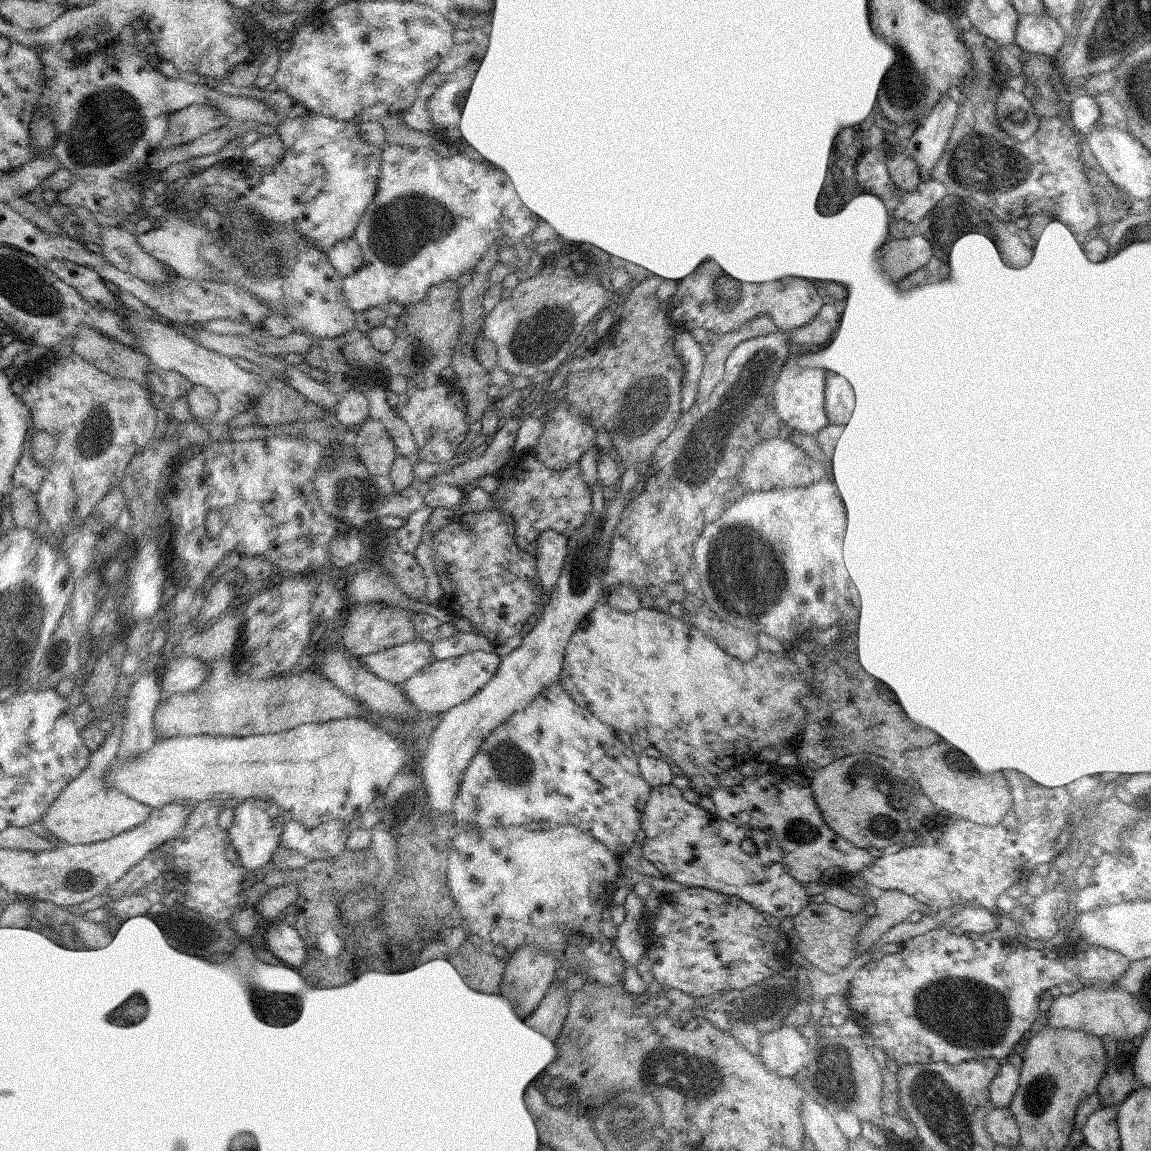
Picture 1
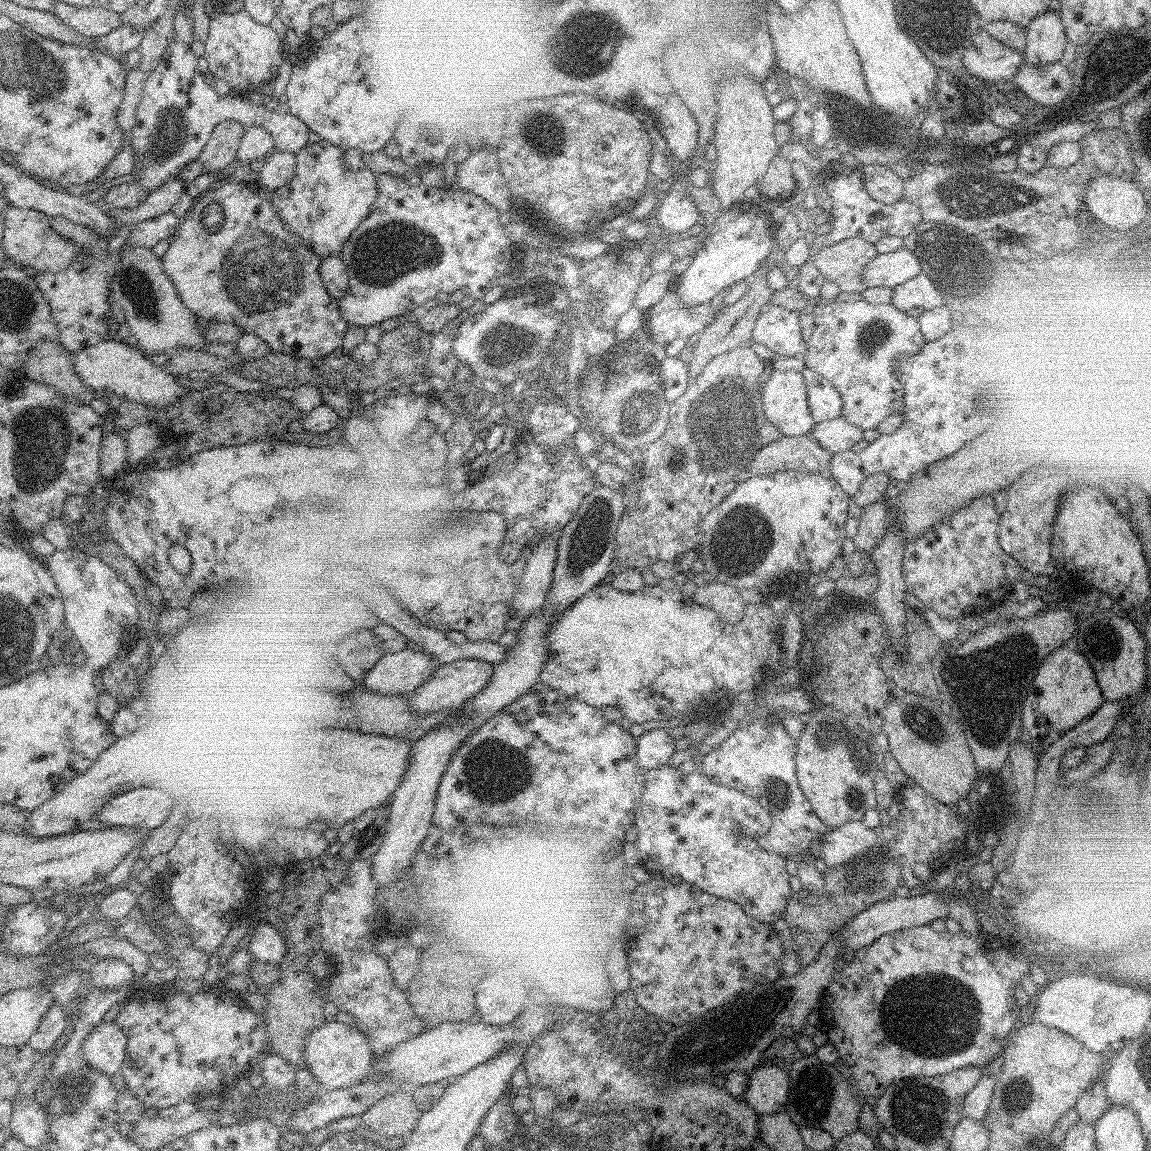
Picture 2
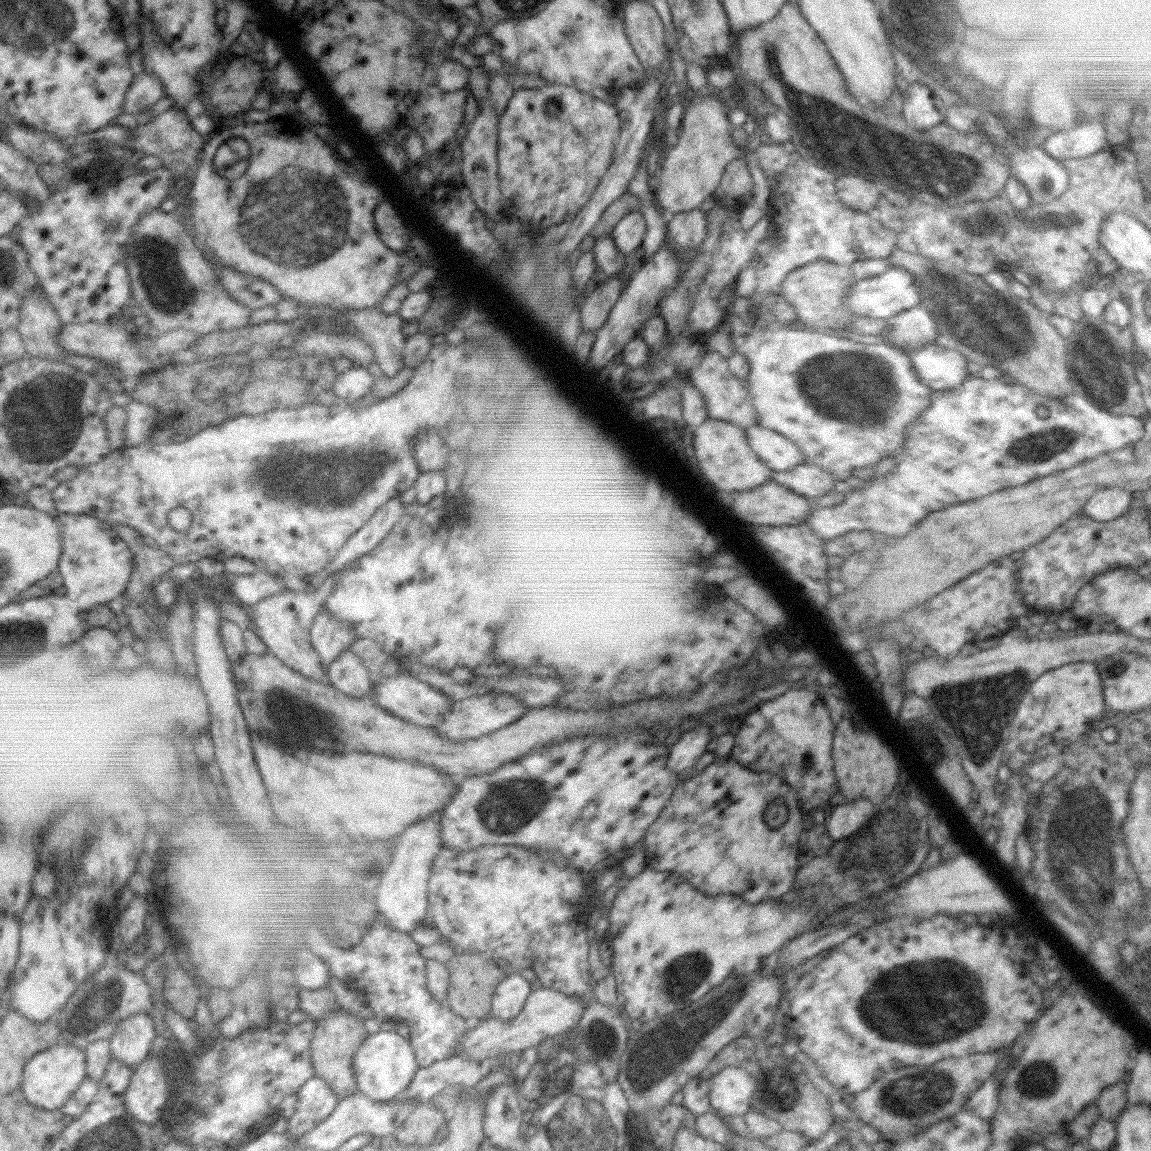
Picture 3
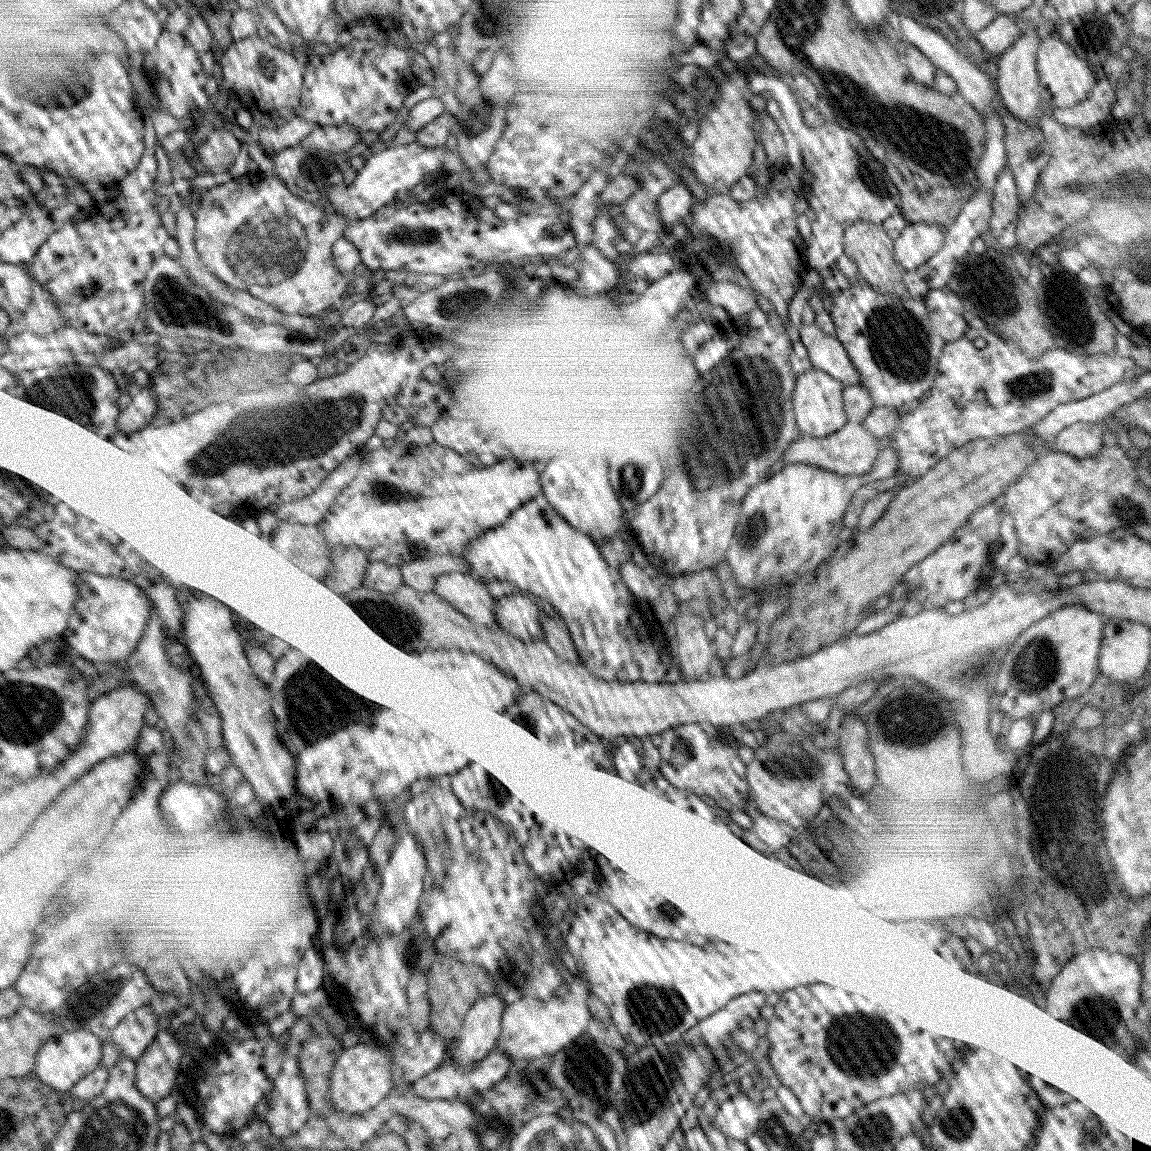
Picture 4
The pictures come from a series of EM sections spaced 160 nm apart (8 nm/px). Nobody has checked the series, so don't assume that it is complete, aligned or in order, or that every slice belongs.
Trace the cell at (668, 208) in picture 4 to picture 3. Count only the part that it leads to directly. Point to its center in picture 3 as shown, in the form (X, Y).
(630, 232)

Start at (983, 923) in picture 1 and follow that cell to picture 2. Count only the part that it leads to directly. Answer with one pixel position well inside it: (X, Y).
(899, 914)

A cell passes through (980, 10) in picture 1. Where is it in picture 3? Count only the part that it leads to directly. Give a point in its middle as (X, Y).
(991, 70)

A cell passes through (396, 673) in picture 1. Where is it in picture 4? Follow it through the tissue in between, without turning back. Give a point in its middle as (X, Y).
(472, 597)

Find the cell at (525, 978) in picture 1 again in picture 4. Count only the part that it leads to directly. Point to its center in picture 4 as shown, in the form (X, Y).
(478, 1038)

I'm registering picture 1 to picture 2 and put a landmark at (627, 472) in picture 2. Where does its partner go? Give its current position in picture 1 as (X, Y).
(632, 473)

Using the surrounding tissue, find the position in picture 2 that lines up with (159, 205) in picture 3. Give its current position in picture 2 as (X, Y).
(150, 252)

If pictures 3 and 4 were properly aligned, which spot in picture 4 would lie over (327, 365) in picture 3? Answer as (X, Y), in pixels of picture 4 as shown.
(286, 356)

